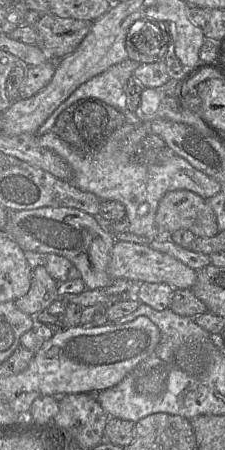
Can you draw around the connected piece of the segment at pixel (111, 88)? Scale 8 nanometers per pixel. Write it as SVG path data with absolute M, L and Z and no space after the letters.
M126 59L80 85L67 99L69 106L86 98L99 99L116 108L133 124L141 121L126 106L126 84L141 63Z

